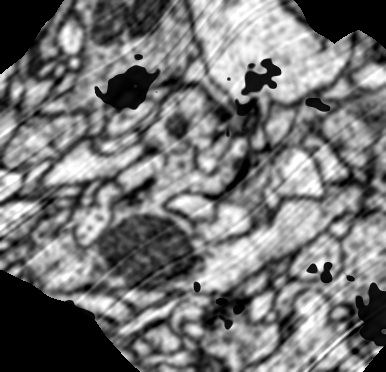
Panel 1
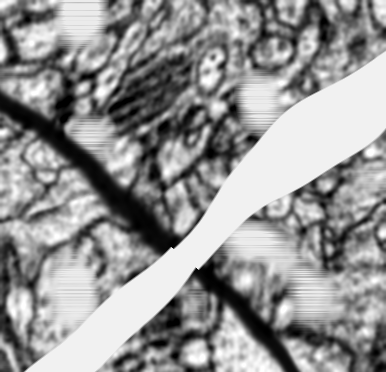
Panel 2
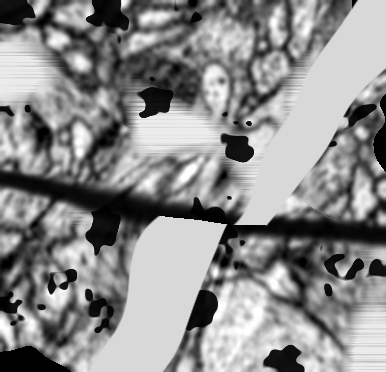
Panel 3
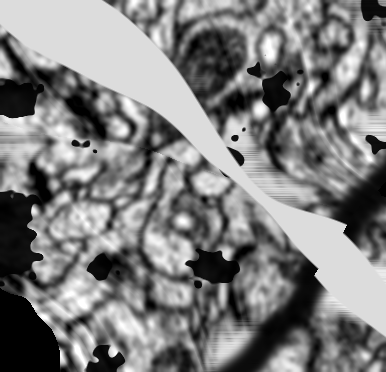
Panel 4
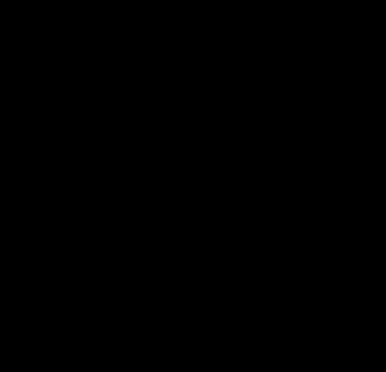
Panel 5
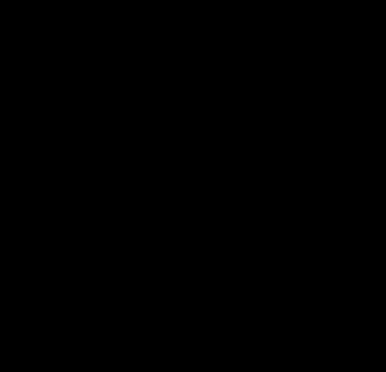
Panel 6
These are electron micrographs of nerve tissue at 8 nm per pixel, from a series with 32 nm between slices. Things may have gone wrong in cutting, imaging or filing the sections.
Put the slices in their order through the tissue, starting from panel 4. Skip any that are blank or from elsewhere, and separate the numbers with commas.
4, 2, 3, 1

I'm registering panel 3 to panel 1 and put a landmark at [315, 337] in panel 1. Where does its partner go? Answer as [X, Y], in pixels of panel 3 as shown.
[12, 138]

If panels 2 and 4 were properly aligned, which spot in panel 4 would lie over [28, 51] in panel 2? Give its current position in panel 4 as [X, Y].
[23, 62]

